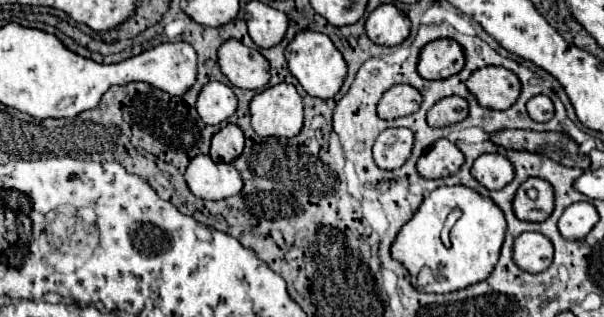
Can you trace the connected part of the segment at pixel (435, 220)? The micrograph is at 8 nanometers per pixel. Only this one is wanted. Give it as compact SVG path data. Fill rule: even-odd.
M465 185L439 187L433 193L429 193L429 197L425 197L423 205L417 209L415 215L417 217L411 219L397 235L395 239L397 249L393 247L393 255L399 257L401 263L409 269L413 285L417 285L417 275L423 267L429 267L437 273L437 281L421 287L423 291L431 291L431 293L459 291L489 277L489 273L499 261L499 251L501 251L505 229L507 229L505 215L495 201L491 201L489 197L481 197L477 191ZM453 207L461 207L461 211L467 211L467 219L471 219L471 227L477 227L477 233L471 233L471 241L467 241L467 247L461 253L453 249L445 249L439 239L441 227Z

